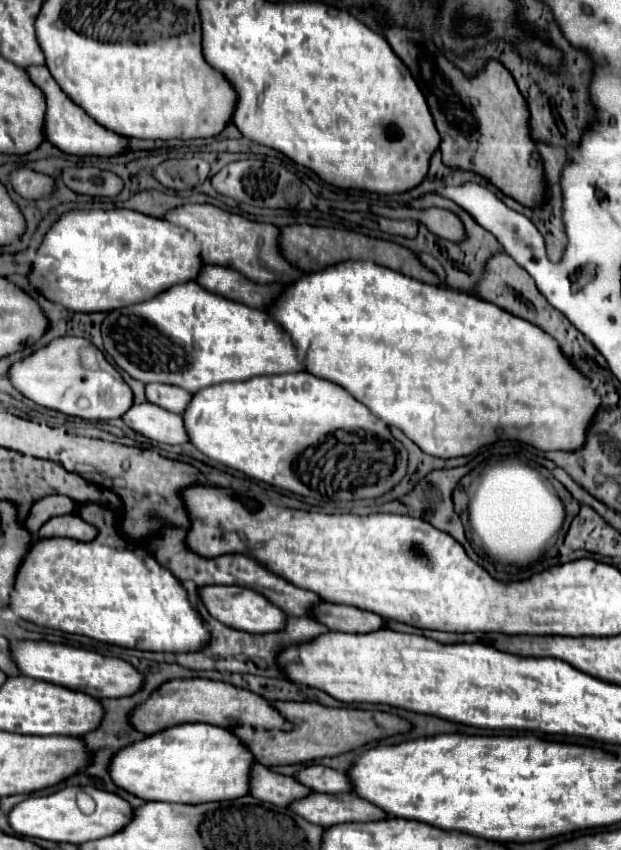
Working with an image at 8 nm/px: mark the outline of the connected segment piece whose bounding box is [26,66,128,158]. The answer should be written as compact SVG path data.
M30 66L26 68L32 82L38 84L48 100L48 112L46 112L46 124L44 124L44 134L46 140L52 142L56 148L60 148L64 154L74 154L74 156L120 156L128 150L128 140L124 136L118 136L116 132L110 132L108 128L100 126L94 118L90 118L78 104L74 104L66 92L60 90L58 82L50 76L50 70L46 66Z

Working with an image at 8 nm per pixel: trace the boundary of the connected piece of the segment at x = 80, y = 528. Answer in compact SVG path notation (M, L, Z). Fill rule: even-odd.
M64 514L50 518L38 532L38 538L52 538L52 536L64 536L74 538L80 542L92 542L96 538L98 530L82 520L78 514Z

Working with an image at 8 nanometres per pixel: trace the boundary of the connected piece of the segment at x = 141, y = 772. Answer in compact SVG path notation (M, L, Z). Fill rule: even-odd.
M180 724L122 748L112 758L110 776L116 786L142 800L206 804L206 800L234 800L238 796L250 794L250 764L254 762L256 760L250 756L250 748L246 748L246 744L242 744L242 740L232 730L212 724Z

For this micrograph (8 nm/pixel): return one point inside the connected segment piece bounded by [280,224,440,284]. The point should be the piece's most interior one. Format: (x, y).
(309, 248)

